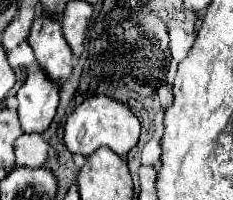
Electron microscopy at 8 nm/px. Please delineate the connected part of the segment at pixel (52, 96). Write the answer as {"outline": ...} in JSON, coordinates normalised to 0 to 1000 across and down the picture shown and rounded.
{"outline":[[[146,315],[120,355],[112,415],[86,435],[77,495],[77,575],[86,635],[103,665],[189,665],[249,535],[249,425],[189,385],[189,355]]]}

